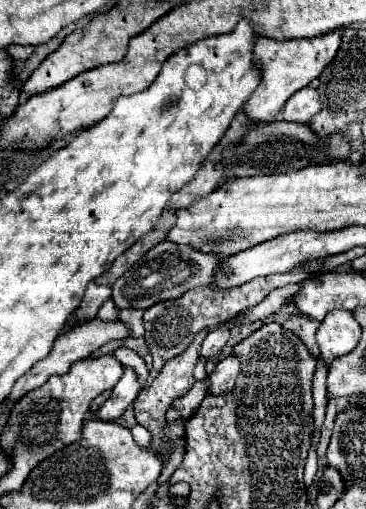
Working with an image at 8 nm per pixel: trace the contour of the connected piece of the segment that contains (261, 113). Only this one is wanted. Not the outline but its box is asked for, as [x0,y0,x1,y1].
[244,29,342,123]

